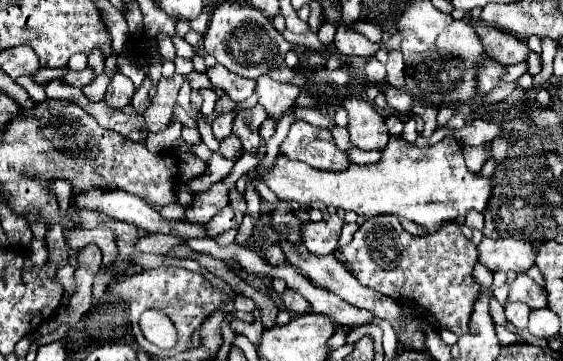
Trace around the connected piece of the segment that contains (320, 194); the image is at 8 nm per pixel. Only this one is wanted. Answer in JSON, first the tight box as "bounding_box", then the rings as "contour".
{"bounding_box":[260,136,492,232],"contour":[[[390,136],[382,158],[368,166],[350,164],[342,172],[322,172],[278,154],[274,166],[260,178],[278,198],[284,200],[298,204],[318,200],[334,208],[354,210],[362,216],[396,214],[426,226],[428,232],[434,232],[442,222],[452,222],[458,216],[464,216],[468,208],[482,212],[488,204],[492,182],[490,178],[478,178],[468,172],[462,152],[462,144],[452,136],[424,148],[408,144],[402,136]]]}

